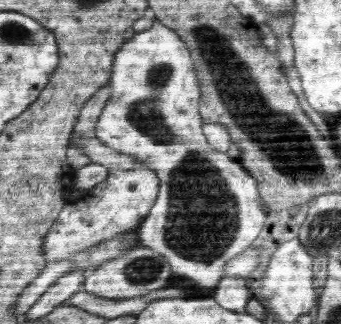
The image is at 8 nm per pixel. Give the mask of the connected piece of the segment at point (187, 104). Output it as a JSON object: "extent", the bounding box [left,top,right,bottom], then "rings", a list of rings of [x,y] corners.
{"extent":[95,21,268,293],"rings":[[[155,21],[153,25],[143,32],[136,33],[131,39],[125,41],[126,43],[120,48],[120,51],[115,55],[115,61],[113,61],[113,71],[109,77],[109,90],[111,90],[111,97],[109,101],[105,103],[103,111],[97,118],[95,133],[96,138],[102,141],[106,146],[114,149],[117,153],[122,155],[128,155],[135,161],[140,161],[142,165],[146,165],[147,168],[153,170],[158,175],[160,183],[160,189],[158,191],[157,199],[150,209],[150,212],[144,217],[144,220],[137,227],[137,234],[139,234],[139,243],[143,247],[151,247],[155,249],[157,253],[165,255],[167,261],[171,263],[171,269],[177,277],[185,279],[185,281],[191,281],[195,285],[187,285],[187,287],[201,287],[201,289],[211,289],[207,293],[213,293],[217,288],[221,277],[235,277],[247,279],[252,275],[257,265],[259,265],[259,251],[253,250],[251,245],[259,237],[261,228],[265,223],[268,210],[266,204],[262,200],[260,191],[257,187],[257,180],[249,175],[249,172],[240,164],[238,159],[229,157],[227,152],[219,153],[215,151],[206,140],[202,127],[204,126],[203,118],[200,116],[199,101],[200,101],[200,83],[194,70],[194,61],[192,56],[186,47],[186,44],[179,37],[177,32],[173,29],[161,24],[161,22]]]}

